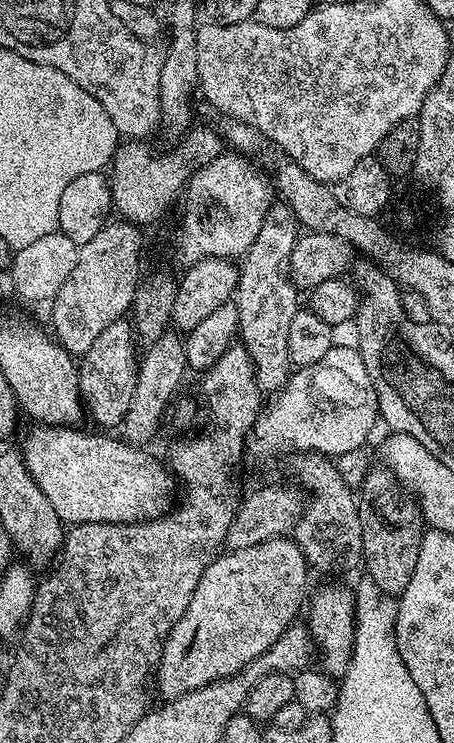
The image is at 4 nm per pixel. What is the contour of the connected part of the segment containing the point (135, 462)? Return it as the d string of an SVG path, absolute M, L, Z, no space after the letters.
M36 426L33 427L33 429L33 432L28 436L28 441L24 444L24 448L22 447L24 464L28 467L29 474L32 475L34 482L41 487L42 493L46 494L47 501L50 502L51 506L54 506L54 511L58 518L62 520L65 525L139 524L149 520L159 520L161 516L169 515L169 513L173 511L174 503L172 504L172 495L174 495L175 492L177 495L177 481L174 479L173 473L166 467L165 461L163 464L162 461L155 460L155 458L148 453L148 450L145 450L143 447L121 442L119 439L117 439L118 441L110 440L106 436L91 436L88 432L79 432L81 429L76 426Z

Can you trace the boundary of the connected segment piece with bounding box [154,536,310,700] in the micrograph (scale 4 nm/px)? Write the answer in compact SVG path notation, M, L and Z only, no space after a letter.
M276 536L272 540L258 542L258 546L234 548L212 560L202 578L198 578L198 587L194 590L194 598L190 598L190 606L186 606L186 614L174 622L160 651L160 662L154 669L154 684L156 680L164 698L173 700L190 690L224 680L270 650L280 635L293 627L295 620L292 619L299 612L301 615L306 600L304 587L308 584L308 572L310 565L304 559L302 550L288 536Z

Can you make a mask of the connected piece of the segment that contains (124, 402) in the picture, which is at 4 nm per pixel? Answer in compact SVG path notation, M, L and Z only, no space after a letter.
M121 318L110 322L98 338L94 338L94 346L85 352L80 369L80 397L83 405L100 424L112 428L123 425L126 410L130 410L130 402L134 398L134 382L138 367L138 341L131 319Z

